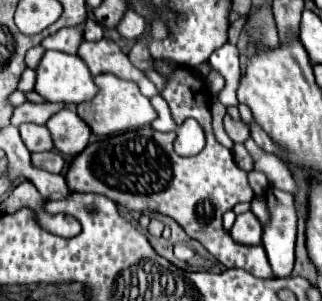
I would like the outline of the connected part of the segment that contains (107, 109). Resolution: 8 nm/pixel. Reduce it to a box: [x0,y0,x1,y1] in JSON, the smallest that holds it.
[76,74,156,136]

